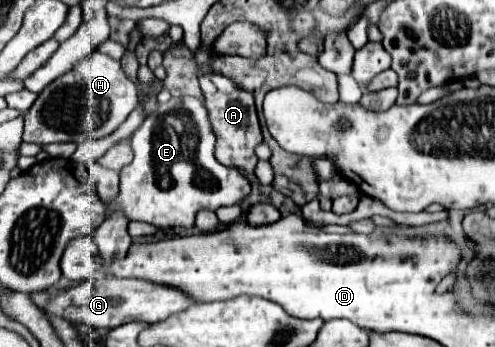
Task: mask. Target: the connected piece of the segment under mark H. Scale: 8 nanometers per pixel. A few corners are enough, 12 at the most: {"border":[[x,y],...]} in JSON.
{"border":[[95,50],[25,114],[23,142],[99,140],[137,106]]}

